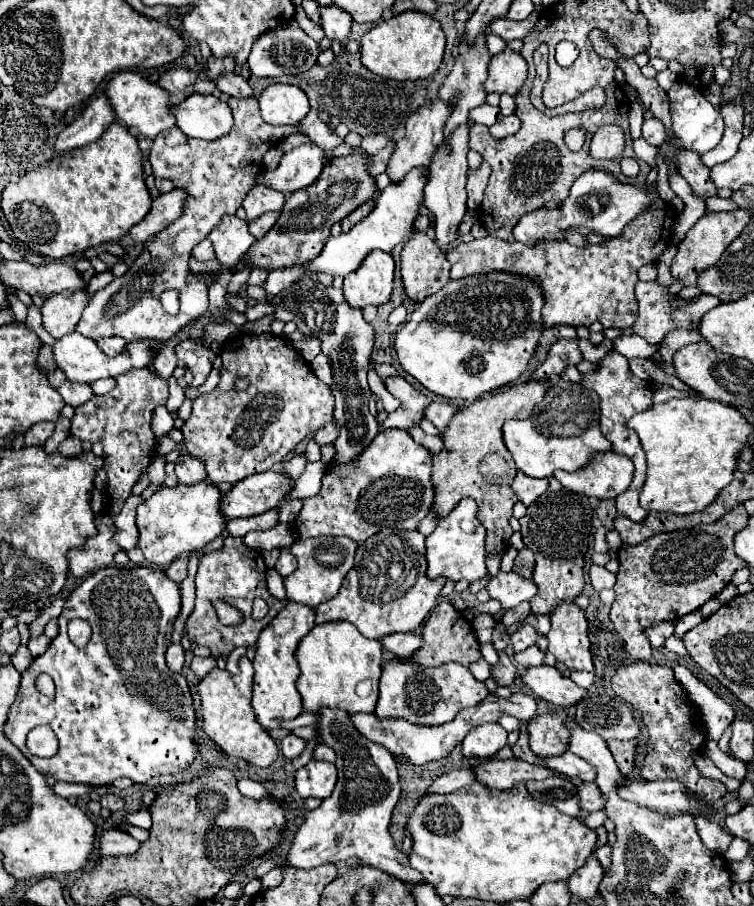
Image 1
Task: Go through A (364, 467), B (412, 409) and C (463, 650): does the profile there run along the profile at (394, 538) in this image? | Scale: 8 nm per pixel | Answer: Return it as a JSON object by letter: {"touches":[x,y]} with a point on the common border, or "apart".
{"A":{"touches":[387,527]},"B":"apart","C":{"touches":[428,613]}}

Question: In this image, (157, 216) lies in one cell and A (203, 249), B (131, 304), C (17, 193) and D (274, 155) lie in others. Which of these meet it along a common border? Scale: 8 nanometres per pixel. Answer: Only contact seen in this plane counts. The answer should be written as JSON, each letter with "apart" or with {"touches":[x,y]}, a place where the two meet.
{"A":"apart","B":{"touches":[176,218]},"C":{"touches":[140,220]},"D":"apart"}

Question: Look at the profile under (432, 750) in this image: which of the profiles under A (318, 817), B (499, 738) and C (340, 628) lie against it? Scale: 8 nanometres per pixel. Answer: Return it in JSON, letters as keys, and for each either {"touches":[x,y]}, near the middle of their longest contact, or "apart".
{"A":{"touches":[368,738]},"B":{"touches":[466,734]},"C":{"touches":[362,712]}}

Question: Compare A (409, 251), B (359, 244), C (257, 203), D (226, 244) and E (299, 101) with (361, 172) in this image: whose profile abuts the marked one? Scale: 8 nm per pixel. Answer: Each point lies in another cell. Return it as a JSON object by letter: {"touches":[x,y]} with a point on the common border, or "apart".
{"A":"apart","B":{"touches":[300,263]},"C":{"touches":[284,203]},"D":{"touches":[247,251]},"E":"apart"}

